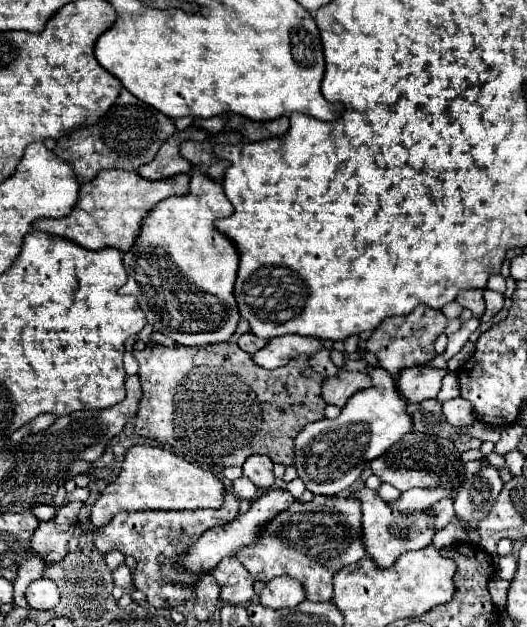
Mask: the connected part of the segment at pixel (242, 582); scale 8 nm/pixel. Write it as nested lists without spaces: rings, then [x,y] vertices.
[[[226,557],[218,563],[218,567],[212,571],[216,581],[220,583],[220,599],[230,605],[244,605],[250,603],[254,597],[254,579],[250,573],[238,563],[234,557]]]

